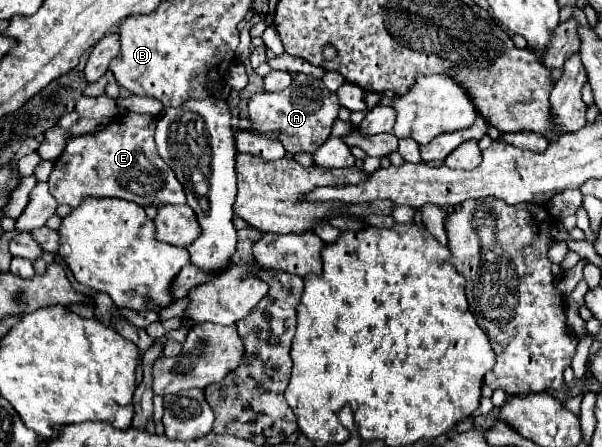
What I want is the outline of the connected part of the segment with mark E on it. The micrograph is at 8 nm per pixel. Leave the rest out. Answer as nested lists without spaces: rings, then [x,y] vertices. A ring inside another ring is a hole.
[[[123,113],[117,115],[103,131],[95,135],[83,135],[69,139],[65,147],[65,155],[55,161],[53,173],[49,175],[49,193],[55,197],[59,205],[77,207],[85,197],[119,197],[125,201],[133,201],[137,205],[153,205],[161,207],[165,203],[183,205],[185,193],[181,183],[177,181],[175,173],[165,165],[165,161],[157,155],[157,147],[153,141],[157,119],[153,115],[139,115],[139,113]]]

